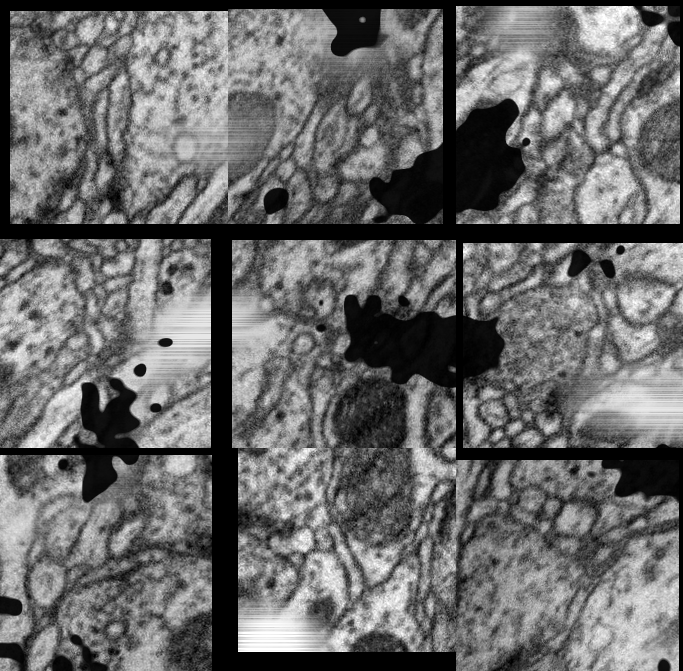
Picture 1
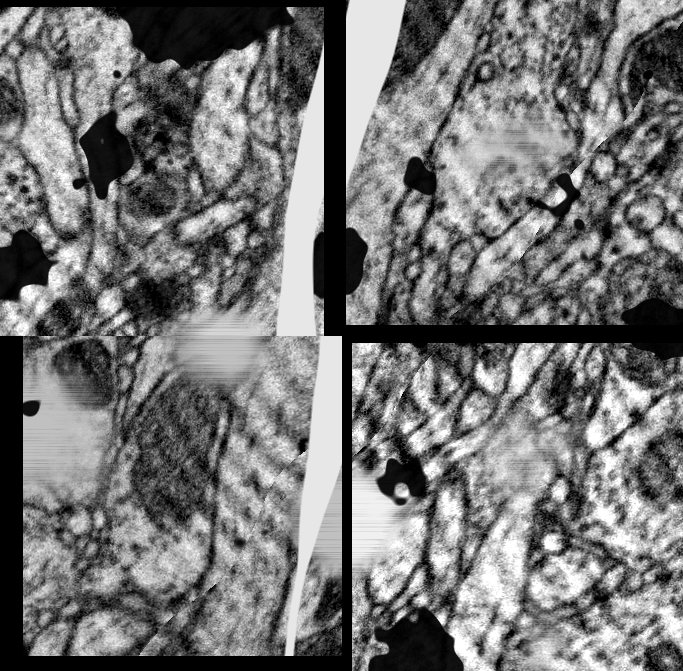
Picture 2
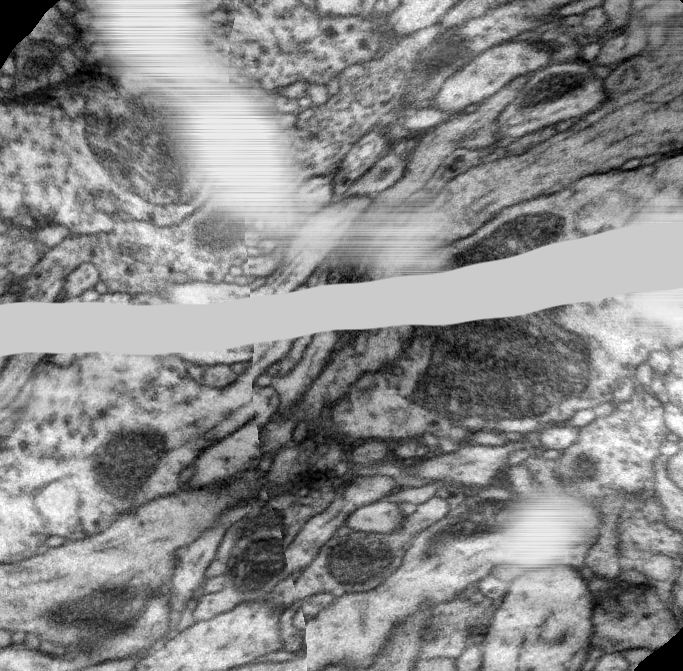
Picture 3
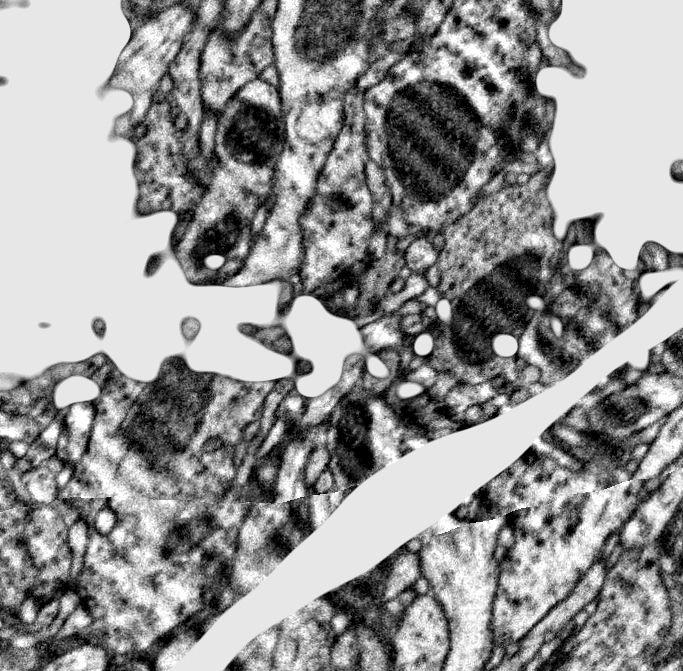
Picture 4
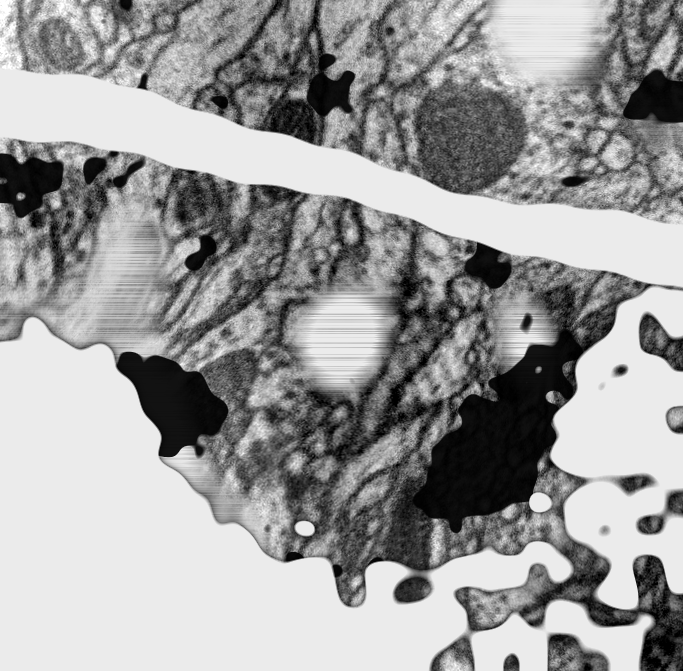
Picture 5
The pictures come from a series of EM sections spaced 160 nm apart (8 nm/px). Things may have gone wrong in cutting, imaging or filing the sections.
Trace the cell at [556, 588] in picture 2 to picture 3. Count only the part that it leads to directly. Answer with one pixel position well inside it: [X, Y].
[335, 1]

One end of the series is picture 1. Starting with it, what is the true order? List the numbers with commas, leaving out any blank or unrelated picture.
1, 4, 5, 3, 2

